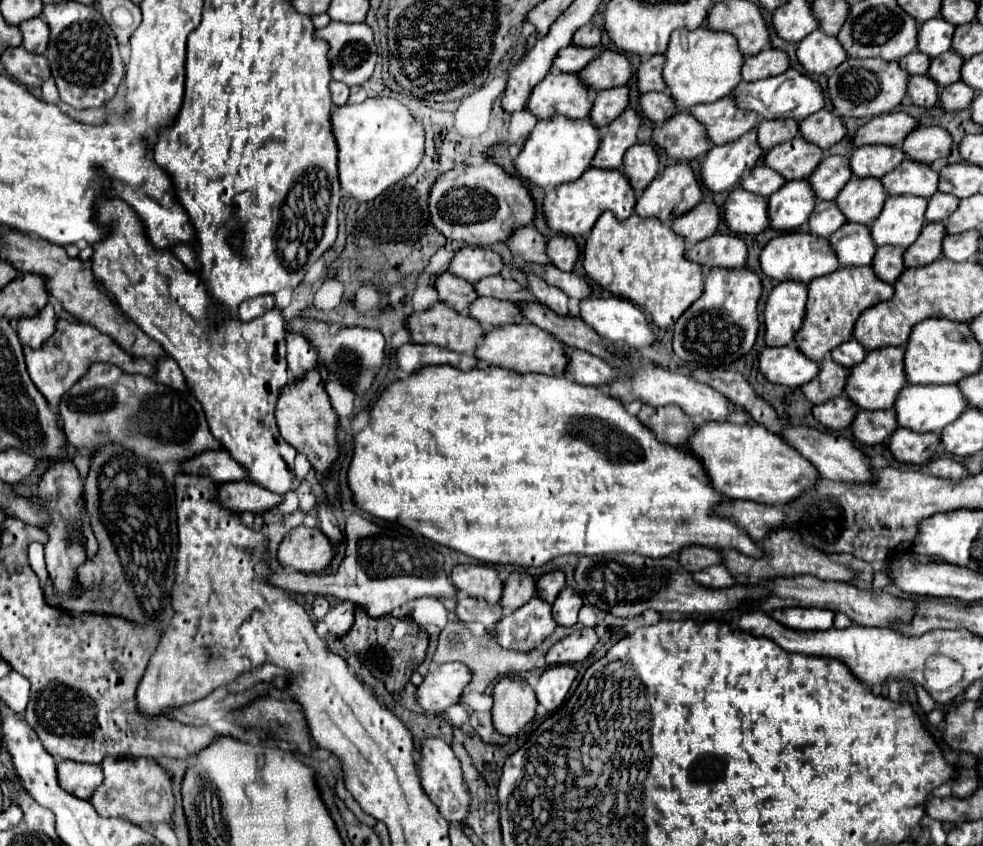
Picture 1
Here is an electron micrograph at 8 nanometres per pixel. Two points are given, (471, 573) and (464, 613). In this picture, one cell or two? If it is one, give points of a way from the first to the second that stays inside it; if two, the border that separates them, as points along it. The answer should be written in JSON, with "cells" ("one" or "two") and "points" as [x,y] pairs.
{"cells":"two","points":[[461,595],[469,595],[473,598],[480,598],[481,600],[484,600],[486,601],[486,603],[489,604],[499,603]]}

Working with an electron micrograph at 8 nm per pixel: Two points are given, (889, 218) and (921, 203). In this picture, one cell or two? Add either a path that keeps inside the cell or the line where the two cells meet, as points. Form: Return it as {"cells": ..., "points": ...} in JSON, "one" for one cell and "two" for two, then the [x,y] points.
{"cells":"one","points":[[897,209]]}

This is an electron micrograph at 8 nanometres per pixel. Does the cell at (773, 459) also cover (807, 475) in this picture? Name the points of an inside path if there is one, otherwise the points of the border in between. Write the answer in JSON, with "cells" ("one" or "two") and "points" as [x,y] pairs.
{"cells":"one","points":[[794,462]]}

